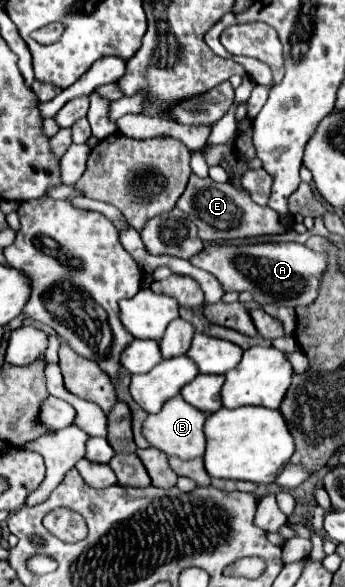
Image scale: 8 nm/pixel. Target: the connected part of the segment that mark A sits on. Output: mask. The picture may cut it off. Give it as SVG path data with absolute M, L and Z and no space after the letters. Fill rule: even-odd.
M281 242L281 244L251 244L251 246L233 246L233 244L205 244L199 256L193 256L189 262L197 268L211 272L221 280L227 292L251 292L257 304L275 304L275 306L309 306L315 302L321 290L323 274L327 272L327 252L313 252L303 244Z

